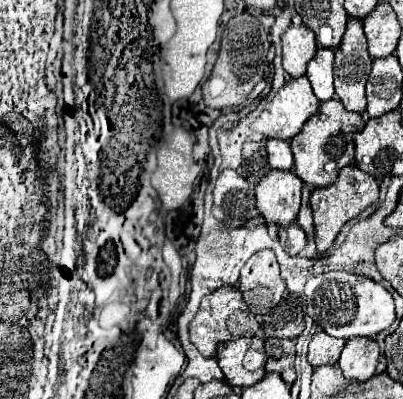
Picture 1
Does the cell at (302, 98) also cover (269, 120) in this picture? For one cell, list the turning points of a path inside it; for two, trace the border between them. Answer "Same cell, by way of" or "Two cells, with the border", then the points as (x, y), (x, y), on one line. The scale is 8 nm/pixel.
Same cell, by way of (283, 107)

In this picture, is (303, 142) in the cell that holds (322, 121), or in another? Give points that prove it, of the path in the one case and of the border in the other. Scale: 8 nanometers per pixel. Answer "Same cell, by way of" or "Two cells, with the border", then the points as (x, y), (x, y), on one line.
Same cell, by way of (315, 134)

